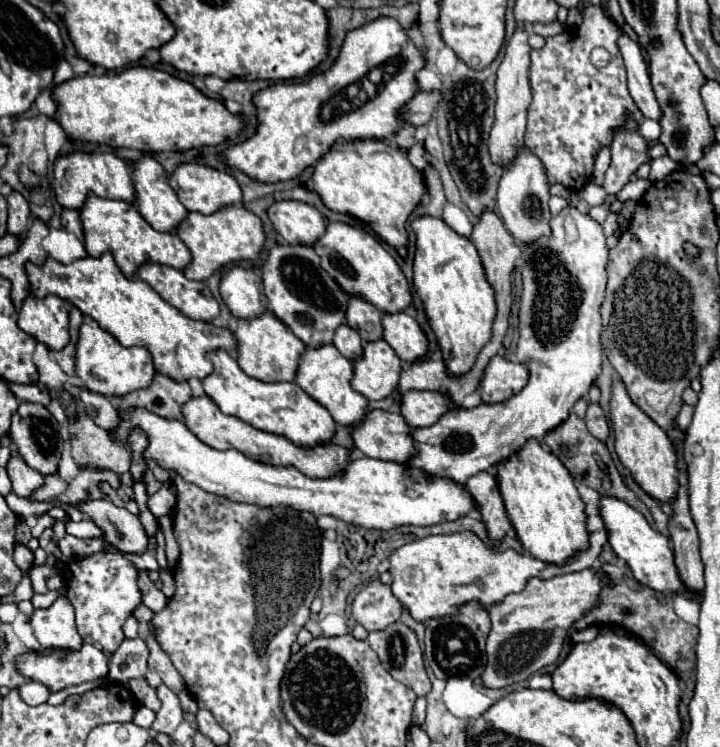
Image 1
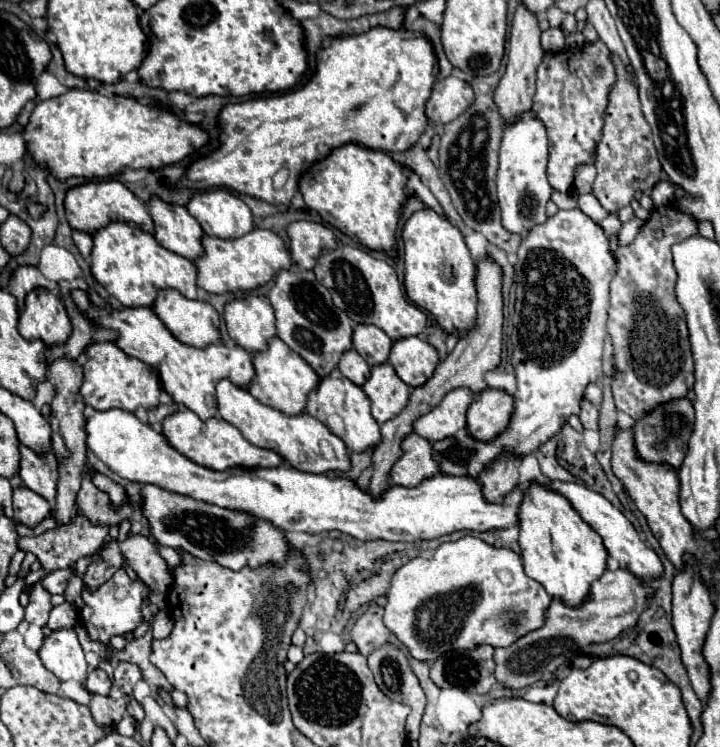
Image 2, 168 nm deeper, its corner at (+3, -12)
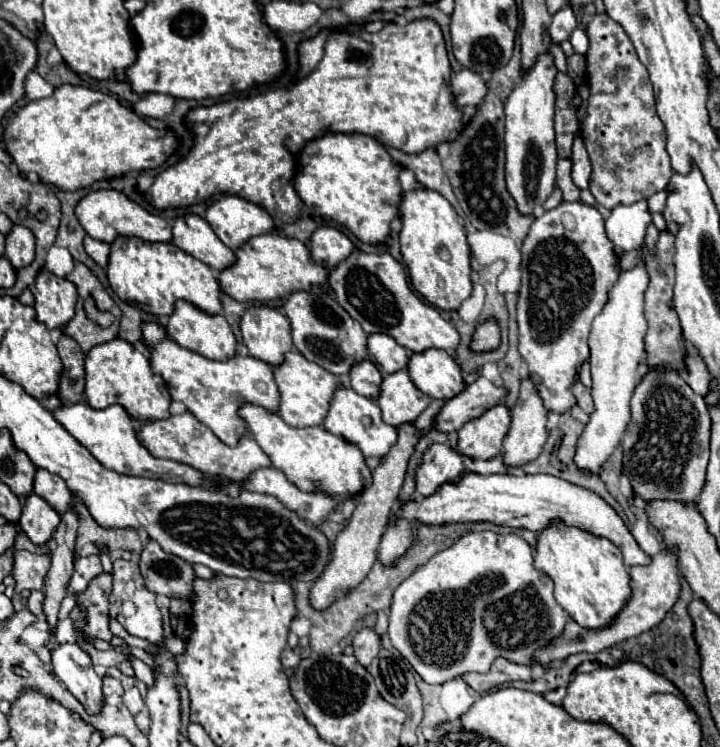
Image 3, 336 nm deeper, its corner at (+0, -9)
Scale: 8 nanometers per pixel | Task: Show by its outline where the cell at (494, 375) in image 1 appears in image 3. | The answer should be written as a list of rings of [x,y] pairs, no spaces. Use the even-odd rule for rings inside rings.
[[[494,405],[482,417],[468,421],[458,431],[456,451],[470,459],[494,459],[502,453],[502,441],[510,429],[510,411],[506,405]]]

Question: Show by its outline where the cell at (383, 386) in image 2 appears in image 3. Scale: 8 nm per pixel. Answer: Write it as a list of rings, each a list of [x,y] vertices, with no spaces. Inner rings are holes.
[[[398,371],[384,377],[382,391],[378,397],[384,423],[392,427],[414,423],[428,407],[428,403],[430,397],[412,383],[408,371]]]

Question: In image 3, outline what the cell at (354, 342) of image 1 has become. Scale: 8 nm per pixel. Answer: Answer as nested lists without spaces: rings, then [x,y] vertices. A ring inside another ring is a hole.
[[[372,361],[356,363],[350,371],[350,387],[362,397],[376,399],[380,383],[382,383],[382,375]]]

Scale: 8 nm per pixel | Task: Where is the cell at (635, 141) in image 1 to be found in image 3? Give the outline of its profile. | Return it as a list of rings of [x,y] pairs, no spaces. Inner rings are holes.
[[[596,13],[586,27],[586,35],[590,41],[586,53],[586,75],[588,75],[590,97],[588,97],[582,137],[592,163],[590,191],[596,197],[596,201],[606,209],[612,209],[616,205],[632,205],[636,201],[648,199],[658,191],[664,191],[672,177],[670,157],[666,153],[666,129],[660,117],[656,115],[654,91],[646,67],[638,61],[634,45],[626,37],[622,25],[618,25],[606,13]]]

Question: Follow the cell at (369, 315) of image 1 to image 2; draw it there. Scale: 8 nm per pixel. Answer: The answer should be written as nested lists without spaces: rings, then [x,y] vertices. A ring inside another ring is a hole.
[[[359,324],[353,328],[353,348],[365,358],[369,366],[383,364],[389,358],[391,338],[373,324]]]

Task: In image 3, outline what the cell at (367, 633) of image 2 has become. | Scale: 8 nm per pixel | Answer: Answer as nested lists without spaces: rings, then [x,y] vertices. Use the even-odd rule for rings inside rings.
[[[362,629],[354,635],[352,647],[354,647],[354,657],[358,659],[358,663],[368,667],[370,661],[378,655],[382,643],[380,643],[380,637],[374,633],[374,629]]]

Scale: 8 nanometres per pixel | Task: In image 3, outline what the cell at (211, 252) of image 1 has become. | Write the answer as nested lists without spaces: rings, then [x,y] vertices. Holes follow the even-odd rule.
[[[268,233],[252,237],[244,247],[236,251],[236,263],[224,271],[220,271],[220,287],[224,293],[234,297],[236,301],[272,301],[284,299],[294,291],[312,289],[312,285],[330,291],[326,285],[326,269],[312,261],[308,247],[298,241],[284,237],[280,233]]]

